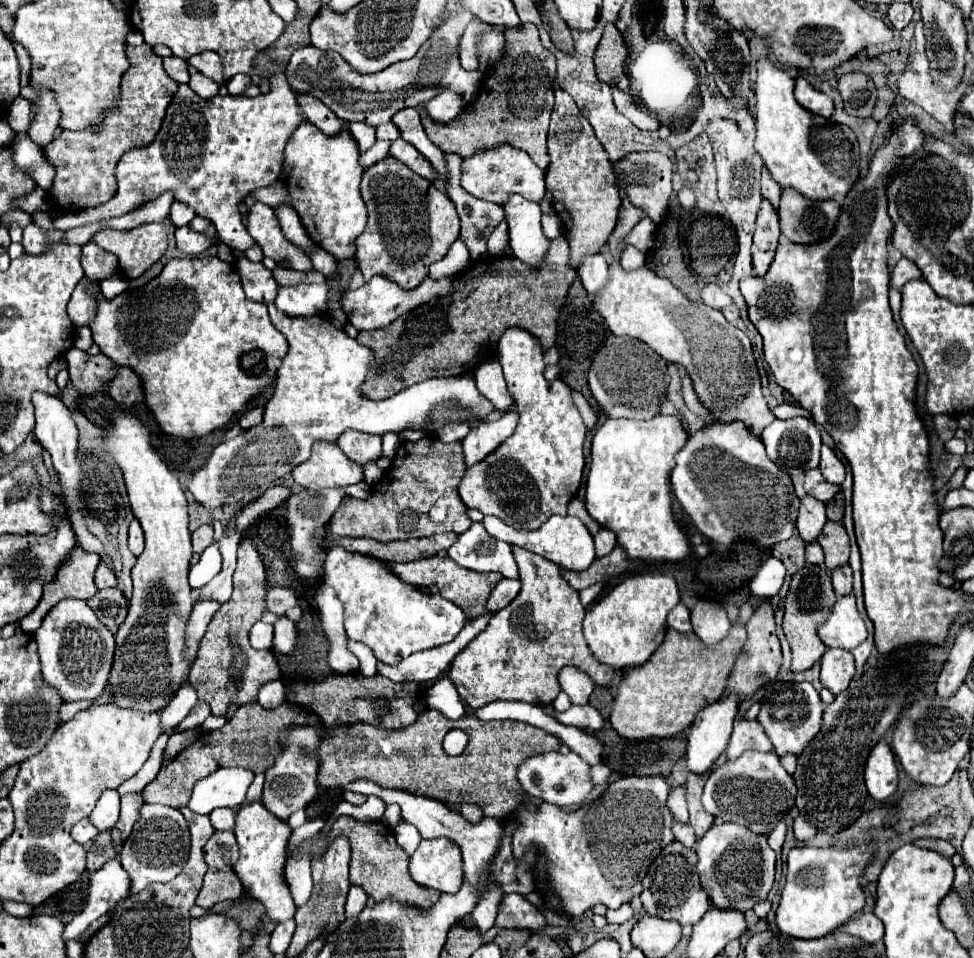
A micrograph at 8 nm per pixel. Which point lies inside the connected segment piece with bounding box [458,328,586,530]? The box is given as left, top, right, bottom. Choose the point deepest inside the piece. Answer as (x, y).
(532, 475)

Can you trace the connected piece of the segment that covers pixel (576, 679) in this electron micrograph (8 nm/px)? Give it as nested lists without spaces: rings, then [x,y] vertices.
[[[564,666],[558,672],[558,682],[572,704],[586,704],[594,690],[594,682],[590,680],[590,676],[576,666]]]

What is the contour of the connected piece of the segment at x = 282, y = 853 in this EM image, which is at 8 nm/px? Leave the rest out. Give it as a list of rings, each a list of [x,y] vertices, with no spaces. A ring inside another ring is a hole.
[[[262,802],[242,804],[240,812],[236,814],[236,826],[234,834],[239,847],[239,859],[234,865],[235,873],[242,882],[244,894],[258,900],[264,910],[266,918],[270,922],[284,922],[288,918],[294,918],[294,902],[290,896],[290,888],[284,880],[284,862],[288,852],[288,836],[292,828],[286,820],[280,820]]]

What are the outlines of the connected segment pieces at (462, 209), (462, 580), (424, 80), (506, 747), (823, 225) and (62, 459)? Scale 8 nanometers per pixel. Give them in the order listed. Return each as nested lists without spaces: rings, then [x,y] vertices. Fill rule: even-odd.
[[[444,152],[444,162],[446,162],[446,170],[448,170],[448,182],[446,182],[446,194],[450,196],[450,200],[454,202],[458,216],[460,216],[460,240],[468,246],[472,258],[480,258],[486,254],[486,240],[492,234],[492,230],[504,220],[504,210],[500,208],[500,204],[492,204],[492,202],[484,202],[474,198],[472,194],[468,194],[462,186],[460,186],[460,176],[462,176],[462,158],[458,154],[452,152]]]
[[[432,556],[432,558],[420,558],[416,562],[406,562],[406,564],[396,564],[396,562],[384,562],[384,566],[396,574],[402,582],[406,584],[412,584],[412,586],[438,586],[442,598],[454,602],[456,606],[462,608],[462,612],[466,614],[466,618],[478,618],[482,614],[486,614],[484,610],[484,604],[486,604],[486,598],[488,598],[488,592],[492,592],[492,588],[496,586],[496,582],[500,580],[498,572],[472,572],[472,570],[466,570],[466,568],[460,568],[458,564],[454,564],[450,558],[438,558],[438,556]]]
[[[462,12],[462,14],[456,14],[452,16],[450,20],[446,20],[440,28],[436,28],[436,32],[432,32],[432,36],[424,42],[424,46],[418,50],[418,54],[412,58],[412,60],[402,60],[402,62],[396,62],[392,66],[388,66],[384,72],[376,72],[372,76],[358,76],[358,72],[352,72],[348,62],[336,54],[336,52],[328,52],[328,68],[326,70],[318,70],[320,68],[320,58],[324,56],[318,48],[314,46],[304,46],[300,50],[296,50],[286,66],[286,74],[288,74],[288,82],[292,86],[294,92],[310,92],[314,96],[320,96],[320,100],[344,122],[364,122],[368,126],[378,126],[378,124],[384,124],[384,122],[390,122],[390,118],[398,112],[398,110],[404,110],[404,108],[414,108],[414,106],[422,106],[426,104],[432,96],[440,94],[440,90],[444,88],[452,88],[456,92],[462,92],[466,96],[466,102],[474,100],[474,94],[478,90],[478,82],[482,78],[480,72],[468,72],[460,66],[460,58],[458,58],[458,42],[468,26],[468,22],[472,20],[474,16],[470,12]]]
[[[424,710],[420,712],[418,720],[412,726],[400,728],[400,730],[384,730],[370,724],[354,724],[354,726],[338,726],[330,732],[322,730],[322,740],[318,746],[318,786],[324,788],[342,788],[354,780],[372,780],[374,784],[382,788],[394,788],[394,790],[406,790],[410,794],[428,796],[440,802],[454,802],[454,804],[478,804],[484,812],[484,816],[490,818],[506,818],[516,810],[516,806],[522,802],[520,794],[522,788],[516,784],[516,764],[524,760],[524,756],[532,756],[536,752],[546,750],[560,750],[560,740],[544,732],[542,728],[516,722],[516,720],[492,720],[482,722],[472,714],[464,714],[460,720],[448,720],[438,710]],[[450,728],[460,728],[468,734],[468,746],[460,756],[448,756],[442,748],[444,736],[450,732]]]
[[[782,188],[778,216],[782,234],[796,244],[814,244],[832,234],[840,202],[810,200],[794,188]]]
[[[36,394],[32,396],[32,402],[34,402],[34,408],[36,408],[36,428],[34,428],[34,436],[38,438],[38,442],[50,452],[52,456],[52,462],[54,462],[54,468],[58,472],[58,478],[60,478],[60,486],[64,490],[64,502],[66,502],[66,508],[68,508],[68,520],[72,524],[72,530],[76,534],[76,542],[80,546],[80,550],[84,552],[90,552],[90,554],[98,554],[102,558],[102,562],[106,562],[112,570],[112,562],[106,554],[106,548],[104,544],[100,542],[98,536],[94,536],[88,526],[86,526],[86,520],[84,520],[84,514],[80,510],[80,492],[82,492],[82,480],[84,480],[84,472],[82,472],[82,466],[78,462],[78,456],[76,456],[76,446],[78,446],[78,430],[76,430],[76,424],[74,420],[70,418],[70,410],[62,404],[62,400],[58,396],[44,396],[44,394]]]

